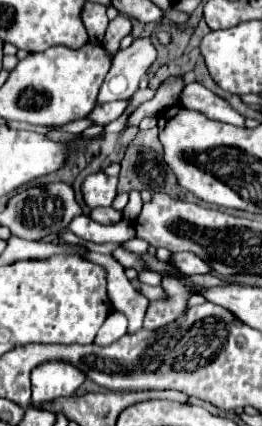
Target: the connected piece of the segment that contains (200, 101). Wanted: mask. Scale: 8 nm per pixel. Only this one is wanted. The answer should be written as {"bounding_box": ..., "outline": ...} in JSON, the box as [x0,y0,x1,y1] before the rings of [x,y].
{"bounding_box":[181,82,245,126],"outline":[[[197,82],[187,84],[183,88],[181,104],[209,116],[211,120],[221,120],[221,122],[227,122],[227,124],[245,126],[245,118],[237,110],[233,110],[227,100],[219,98],[217,94],[213,94],[211,90],[207,90],[205,86],[201,86]]]}

